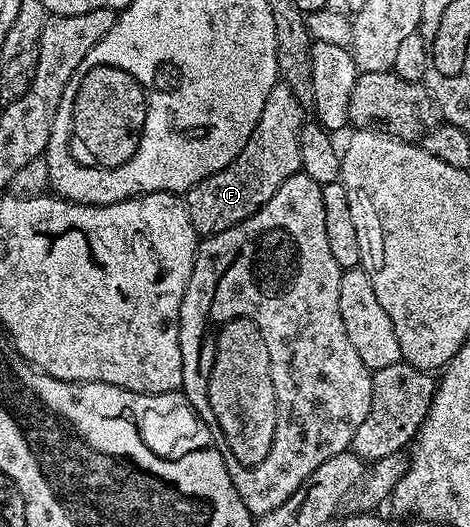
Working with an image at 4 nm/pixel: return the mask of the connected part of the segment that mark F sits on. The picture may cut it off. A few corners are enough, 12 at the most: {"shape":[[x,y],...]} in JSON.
{"shape":[[285,84],[247,146],[184,193],[198,237],[264,206],[301,171],[307,112]]}

